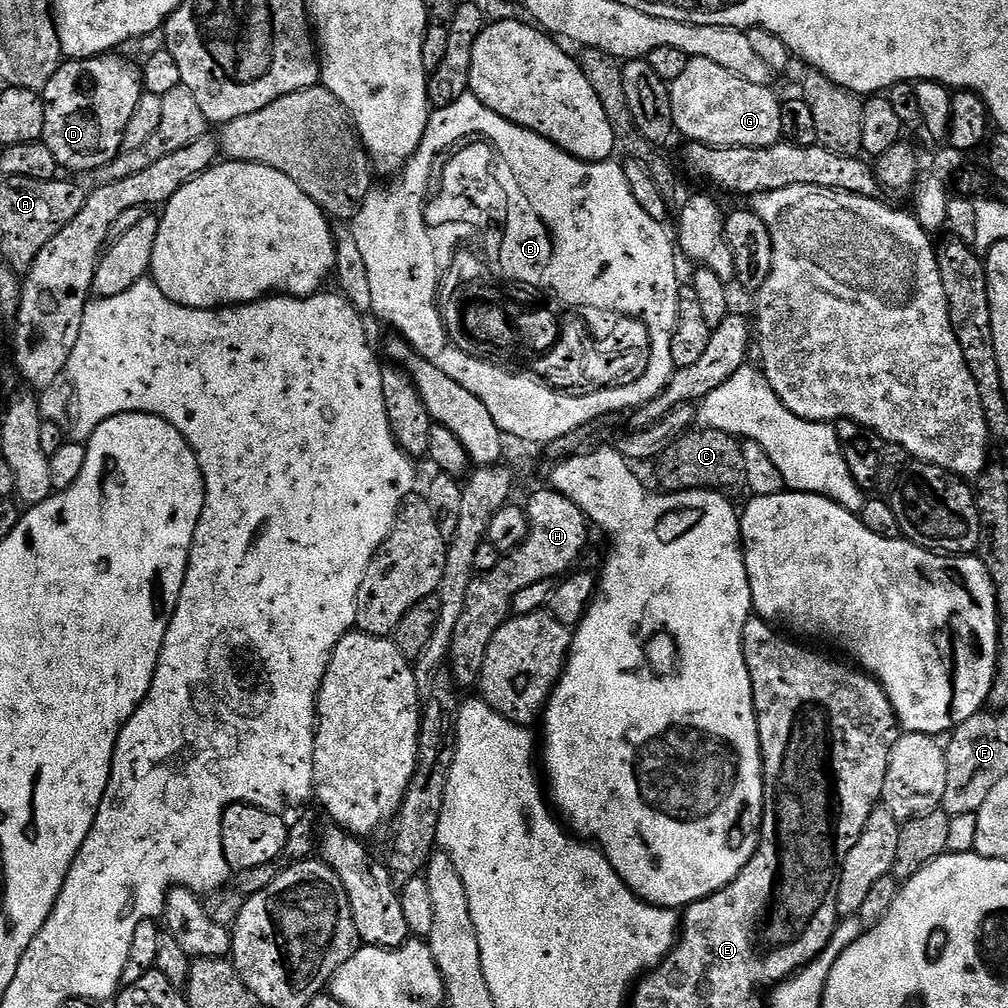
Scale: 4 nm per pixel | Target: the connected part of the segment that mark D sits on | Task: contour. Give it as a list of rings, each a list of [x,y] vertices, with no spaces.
[[[120,54],[93,60],[65,59],[42,90],[44,135],[42,143],[61,169],[92,172],[112,163],[122,152],[123,132],[134,115],[142,93],[142,72]]]

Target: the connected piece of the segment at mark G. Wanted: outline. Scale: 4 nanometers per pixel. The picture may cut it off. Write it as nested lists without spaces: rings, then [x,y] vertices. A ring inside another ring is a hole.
[[[691,58],[682,74],[674,78],[668,89],[675,131],[681,132],[687,139],[686,141],[706,144],[709,148],[768,148],[772,144],[781,143],[781,101],[776,100],[771,90],[771,87],[744,81],[708,58]]]

